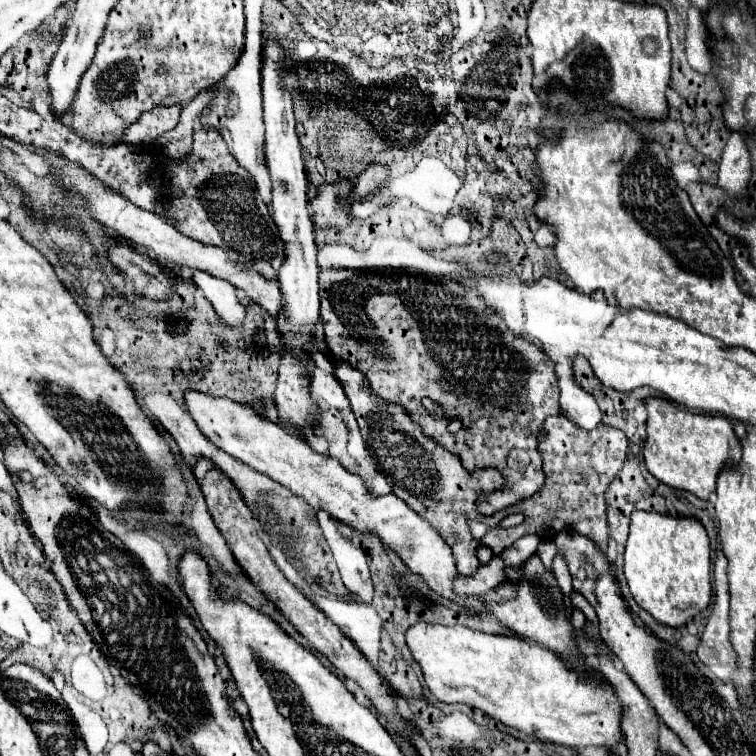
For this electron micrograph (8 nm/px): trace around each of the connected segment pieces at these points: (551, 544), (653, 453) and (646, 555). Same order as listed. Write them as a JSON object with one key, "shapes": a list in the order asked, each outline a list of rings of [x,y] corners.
{"shapes":[[[[552,539],[542,540],[536,550],[536,554],[542,560],[545,568],[552,571],[553,559],[557,554],[555,542]]],[[[660,398],[646,400],[646,408],[648,436],[644,442],[644,462],[648,472],[666,486],[692,492],[700,500],[708,500],[716,490],[716,478],[726,464],[740,464],[740,440],[736,438],[730,420],[724,416],[688,414]]],[[[642,512],[632,514],[630,534],[624,550],[624,576],[630,586],[632,598],[640,608],[650,612],[658,622],[666,626],[684,626],[698,612],[706,610],[712,598],[710,586],[710,538],[702,526],[702,522],[694,516],[688,518],[672,518],[668,514],[658,512]]]]}

